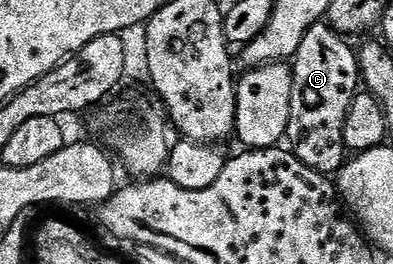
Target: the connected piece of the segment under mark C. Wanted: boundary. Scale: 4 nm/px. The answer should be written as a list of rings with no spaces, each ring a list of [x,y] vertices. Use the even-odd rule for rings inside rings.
[[[320,23],[309,27],[305,39],[301,39],[301,47],[297,47],[294,58],[290,62],[293,95],[289,103],[289,127],[285,141],[290,152],[294,153],[297,159],[301,159],[305,167],[316,169],[324,175],[338,174],[349,157],[349,150],[345,143],[345,119],[355,94],[361,89],[359,58],[353,45],[351,49],[351,45],[352,42],[342,33],[331,28],[330,24]]]

